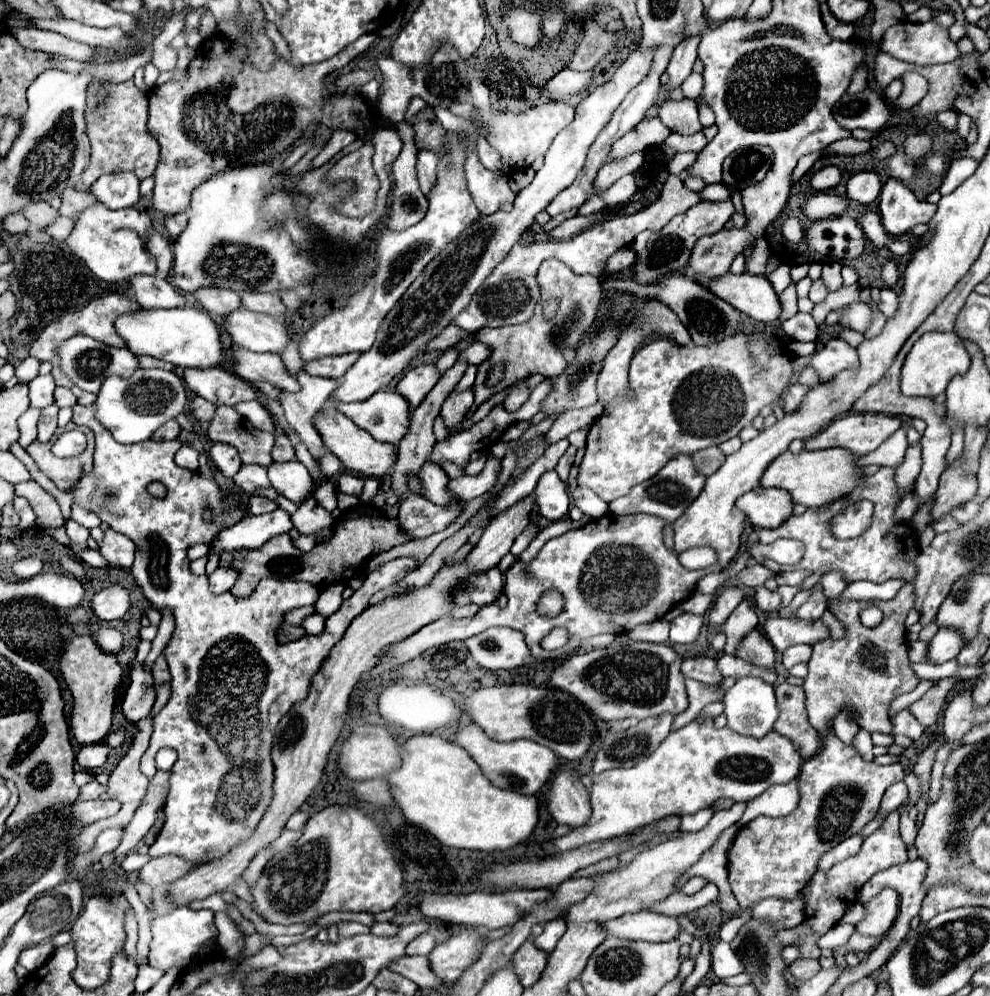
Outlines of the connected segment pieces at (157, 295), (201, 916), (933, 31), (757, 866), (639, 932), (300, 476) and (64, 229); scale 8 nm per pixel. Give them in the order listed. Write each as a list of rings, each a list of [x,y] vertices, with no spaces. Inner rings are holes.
[[[131,276],[127,284],[135,290],[141,308],[181,308],[185,298],[161,276]]]
[[[187,906],[175,908],[171,914],[159,916],[151,924],[153,940],[151,940],[151,952],[149,952],[149,966],[167,972],[171,968],[175,970],[195,970],[201,966],[199,952],[203,946],[211,940],[217,938],[217,928],[213,922],[213,912],[211,910],[189,910]]]
[[[901,20],[899,24],[891,26],[885,30],[883,34],[883,44],[879,48],[879,52],[885,52],[897,60],[915,64],[915,66],[931,66],[931,64],[947,64],[953,62],[961,56],[957,44],[949,38],[949,32],[945,28],[941,28],[935,22],[925,22],[925,24],[915,24],[907,20]]]
[[[833,734],[823,738],[821,752],[803,762],[799,774],[799,804],[783,818],[759,816],[737,832],[737,840],[727,854],[729,884],[741,908],[751,908],[765,898],[793,900],[805,882],[817,872],[819,858],[835,848],[841,840],[859,834],[861,828],[875,818],[885,790],[903,780],[901,762],[879,766],[865,762]]]
[[[635,912],[623,914],[613,922],[607,922],[607,934],[629,940],[647,940],[647,942],[671,942],[677,940],[681,924],[675,916],[657,914],[657,912]]]
[[[293,460],[293,462],[273,462],[273,466],[269,466],[267,470],[269,470],[271,486],[281,496],[289,498],[295,504],[305,502],[315,490],[313,478],[305,470],[305,466],[301,466],[301,462],[297,462],[297,460]]]
[[[57,216],[53,224],[49,224],[49,228],[45,228],[45,232],[49,236],[53,236],[55,240],[65,240],[69,236],[69,230],[71,230],[71,224],[73,220],[71,218],[65,218],[65,216]]]

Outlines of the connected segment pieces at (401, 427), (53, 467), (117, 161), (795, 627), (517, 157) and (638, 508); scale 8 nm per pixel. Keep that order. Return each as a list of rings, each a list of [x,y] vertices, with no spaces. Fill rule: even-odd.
[[[381,390],[363,402],[337,402],[335,408],[347,418],[353,418],[353,422],[357,422],[363,430],[369,430],[373,438],[389,444],[397,444],[401,440],[409,428],[409,418],[413,412],[401,394],[391,390]]]
[[[85,428],[85,436],[89,438],[87,442],[87,450],[75,458],[57,458],[51,454],[51,446],[45,450],[45,460],[35,460],[39,466],[39,470],[51,480],[55,482],[55,486],[63,492],[69,492],[75,488],[75,484],[81,480],[83,474],[91,474],[93,470],[93,432],[89,428]]]
[[[133,80],[121,84],[91,84],[89,86],[89,112],[87,112],[87,136],[91,140],[91,164],[75,184],[77,190],[89,190],[89,186],[103,174],[133,172],[139,180],[153,176],[159,162],[159,144],[147,132],[147,94],[135,88]],[[105,92],[105,100],[97,102],[95,94]]]
[[[769,618],[765,622],[765,634],[775,646],[775,650],[783,652],[789,646],[795,644],[809,644],[821,642],[829,638],[829,628],[823,624],[823,620],[783,620],[783,618]]]
[[[545,102],[539,104],[523,114],[511,114],[511,112],[491,112],[483,116],[483,124],[489,132],[487,140],[489,144],[501,154],[503,168],[499,170],[503,176],[509,176],[509,172],[517,172],[521,168],[527,168],[533,164],[535,158],[543,156],[547,148],[551,146],[553,138],[569,124],[573,122],[575,108],[565,102]]]
[[[677,456],[659,474],[655,474],[651,480],[645,480],[645,482],[633,486],[629,490],[629,494],[613,500],[609,504],[609,510],[613,514],[637,514],[637,512],[645,512],[645,514],[653,514],[653,516],[665,520],[667,524],[671,524],[699,496],[703,484],[705,484],[705,476],[701,476],[701,474],[697,474],[693,470],[691,456]]]

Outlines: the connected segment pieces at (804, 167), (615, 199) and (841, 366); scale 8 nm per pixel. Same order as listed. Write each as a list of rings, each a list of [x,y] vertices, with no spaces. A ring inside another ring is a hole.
[[[813,152],[813,154],[803,156],[803,158],[797,162],[795,170],[793,170],[793,178],[791,178],[791,182],[797,182],[805,172],[809,172],[809,168],[813,166],[813,162],[815,162],[817,158],[821,158],[821,152]]]
[[[632,174],[620,178],[618,185],[612,185],[610,190],[599,194],[600,198],[607,206],[619,206],[623,202],[629,202],[631,196],[635,194],[638,187]]]
[[[833,338],[825,344],[825,348],[811,358],[811,366],[817,370],[821,382],[833,378],[837,372],[857,366],[857,350],[843,342],[841,338]]]

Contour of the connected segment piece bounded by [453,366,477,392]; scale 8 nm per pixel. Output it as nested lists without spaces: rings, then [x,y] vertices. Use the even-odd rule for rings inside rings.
[[[467,366],[467,370],[465,370],[465,374],[463,374],[463,378],[459,380],[459,384],[455,386],[455,390],[453,392],[459,392],[459,390],[467,390],[467,388],[471,388],[473,386],[473,382],[475,382],[475,370],[477,366]]]

